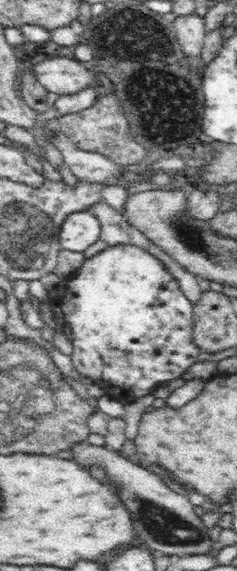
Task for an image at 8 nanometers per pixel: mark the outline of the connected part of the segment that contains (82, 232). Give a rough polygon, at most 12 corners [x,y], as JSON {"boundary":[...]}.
{"boundary":[[87,210],[70,214],[62,248],[83,253],[100,240],[102,226]]}

